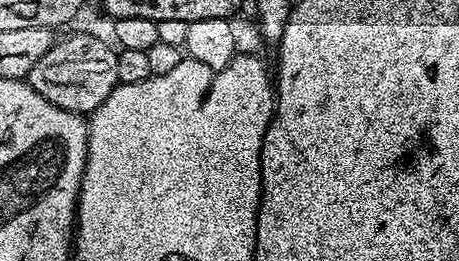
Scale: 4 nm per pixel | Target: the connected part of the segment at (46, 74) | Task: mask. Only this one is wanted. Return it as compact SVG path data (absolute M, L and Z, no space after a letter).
M75 33L72 37L56 40L55 46L33 66L25 78L37 95L49 99L65 111L90 115L95 112L119 84L117 79L118 52L91 33Z

